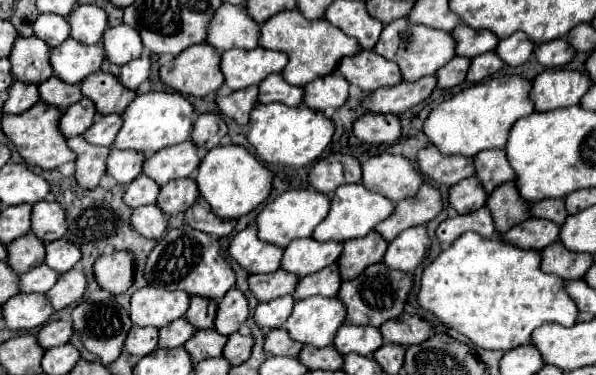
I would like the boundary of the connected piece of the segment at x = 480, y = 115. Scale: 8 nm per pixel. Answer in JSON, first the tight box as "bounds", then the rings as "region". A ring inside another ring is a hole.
{"bounds":[424,76,534,156],"region":[[[500,76],[486,82],[478,82],[458,92],[450,100],[442,102],[428,120],[424,122],[424,132],[442,154],[464,154],[476,156],[482,150],[504,148],[510,128],[518,118],[524,118],[534,112],[532,98],[528,98],[532,82],[524,76]]]}

